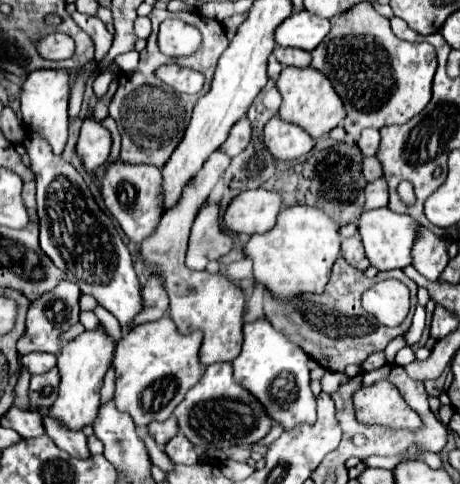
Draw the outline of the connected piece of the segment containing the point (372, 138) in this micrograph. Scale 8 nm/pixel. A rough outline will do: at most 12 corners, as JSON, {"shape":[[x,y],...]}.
{"shape":[[379,130],[361,132],[357,146],[363,156],[375,156],[381,140]]}

